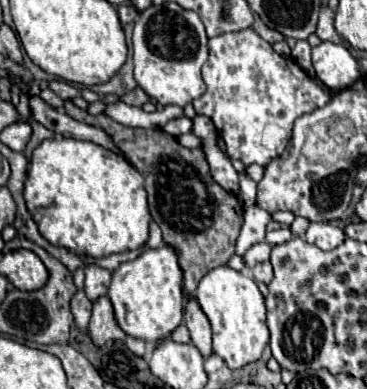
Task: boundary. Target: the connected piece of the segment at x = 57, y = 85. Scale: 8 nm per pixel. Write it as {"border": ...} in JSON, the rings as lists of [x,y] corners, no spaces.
{"border":[[[52,80],[50,90],[54,90],[62,100],[72,100],[72,98],[80,96],[80,90],[76,86],[70,86],[70,84],[62,82],[62,80]]]}

